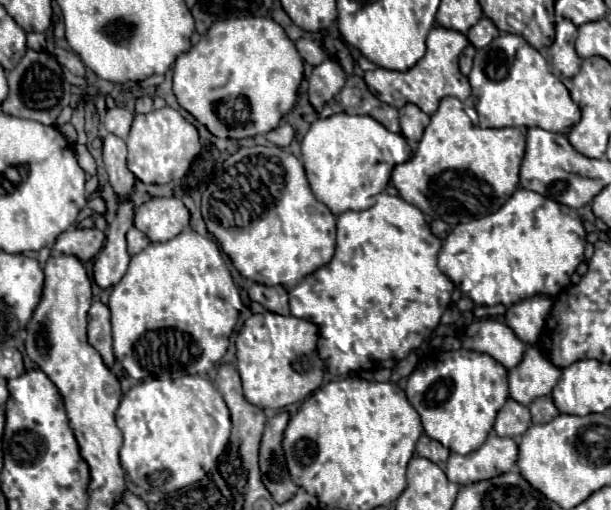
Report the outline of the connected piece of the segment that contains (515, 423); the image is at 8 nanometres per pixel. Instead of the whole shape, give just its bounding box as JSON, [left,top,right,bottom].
[494,399,530,437]

